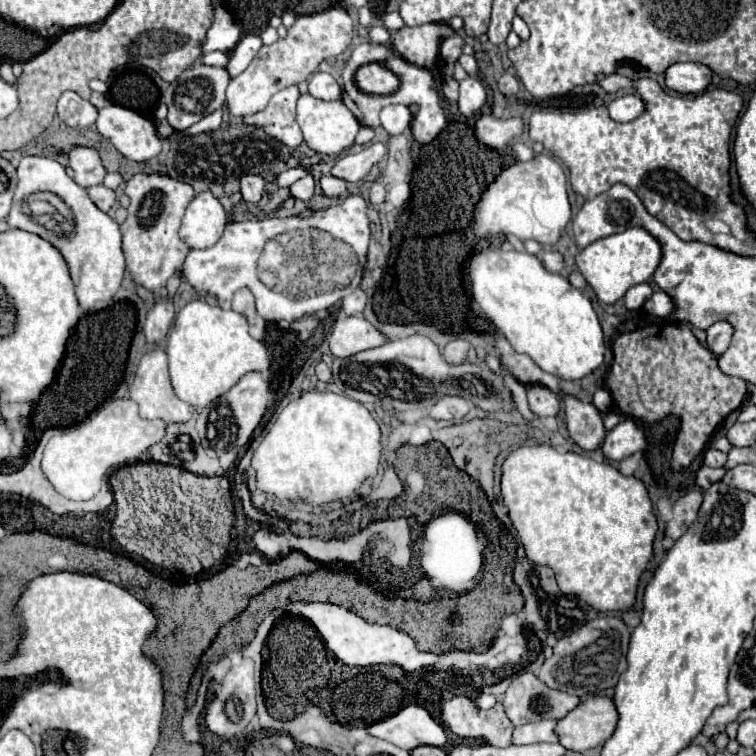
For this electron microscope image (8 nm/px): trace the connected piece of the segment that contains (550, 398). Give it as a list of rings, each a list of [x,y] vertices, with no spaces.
[[[526,384],[528,402],[534,414],[538,416],[556,416],[560,410],[560,398],[548,386],[542,384]]]

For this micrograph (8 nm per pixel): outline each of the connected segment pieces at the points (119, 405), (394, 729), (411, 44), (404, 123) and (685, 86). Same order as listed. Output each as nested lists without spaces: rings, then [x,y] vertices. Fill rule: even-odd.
[[[118,398],[118,400],[106,400],[102,408],[96,408],[86,420],[80,424],[73,424],[60,430],[62,434],[52,436],[48,440],[48,446],[44,450],[42,458],[42,470],[52,482],[52,486],[70,500],[90,500],[100,492],[100,480],[110,476],[114,470],[122,466],[136,464],[140,454],[144,454],[150,446],[158,444],[166,436],[166,422],[162,420],[142,420],[138,416],[138,404],[130,398]]]
[[[408,704],[398,714],[388,716],[378,724],[370,724],[366,730],[368,734],[388,740],[408,752],[422,744],[428,744],[428,746],[446,744],[444,728],[420,704]]]
[[[426,22],[416,28],[404,26],[394,34],[392,50],[410,64],[432,68],[440,52],[440,42],[450,36],[454,36],[452,26],[440,22]]]
[[[404,104],[386,106],[386,108],[382,108],[382,112],[380,112],[382,128],[384,128],[390,136],[402,134],[402,132],[410,126],[410,120],[412,120],[412,114],[410,114],[408,106],[404,106]]]
[[[676,62],[666,70],[666,86],[680,94],[700,94],[708,88],[712,70],[698,62]]]

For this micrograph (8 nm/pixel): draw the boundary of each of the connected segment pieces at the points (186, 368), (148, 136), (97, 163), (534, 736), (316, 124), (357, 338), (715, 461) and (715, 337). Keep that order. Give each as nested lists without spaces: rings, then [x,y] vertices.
[[[202,300],[188,302],[176,316],[174,326],[166,340],[166,354],[170,358],[170,378],[174,392],[180,400],[188,402],[190,406],[204,408],[206,404],[214,402],[218,396],[226,394],[246,372],[252,370],[266,370],[271,365],[268,348],[262,340],[254,340],[248,332],[248,320],[246,316],[234,312],[234,310],[222,310],[220,306],[210,306]]]
[[[108,104],[98,112],[96,128],[120,154],[134,162],[146,162],[162,148],[156,124],[118,104]]]
[[[72,146],[68,150],[68,166],[74,170],[74,180],[82,186],[102,184],[106,168],[100,160],[100,152],[92,146]]]
[[[552,720],[516,726],[512,734],[512,744],[536,744],[536,742],[556,742],[556,740],[558,736],[554,732]]]
[[[302,94],[298,100],[298,124],[302,128],[304,142],[314,152],[324,154],[324,156],[338,156],[346,148],[350,148],[354,144],[354,136],[360,128],[356,116],[340,100],[326,102],[326,100],[318,100],[310,94]]]
[[[348,316],[348,318],[338,318],[332,326],[332,336],[330,336],[330,352],[336,358],[350,358],[358,352],[376,348],[386,344],[388,338],[374,328],[364,316]]]
[[[708,448],[706,454],[704,454],[704,464],[706,466],[724,466],[726,464],[726,454],[716,450],[716,448]]]
[[[720,320],[716,324],[712,324],[708,330],[708,346],[710,350],[720,356],[728,346],[730,346],[730,340],[732,340],[732,334],[734,334],[734,326],[726,320]]]

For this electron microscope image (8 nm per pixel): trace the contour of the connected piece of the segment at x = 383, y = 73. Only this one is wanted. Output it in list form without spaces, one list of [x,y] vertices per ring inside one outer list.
[[[380,62],[360,66],[354,74],[354,82],[366,94],[392,94],[400,86],[400,78]]]

